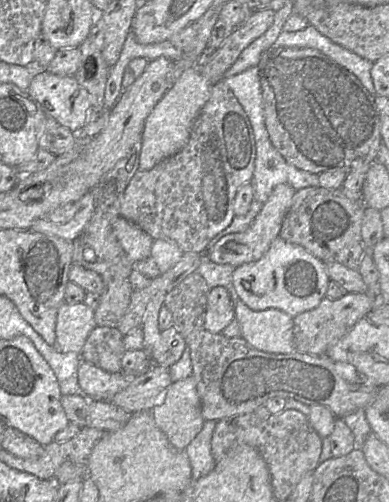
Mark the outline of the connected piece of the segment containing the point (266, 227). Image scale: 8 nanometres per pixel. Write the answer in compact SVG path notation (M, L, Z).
M288 184L277 185L246 231L224 236L212 249L207 248L204 255L213 263L229 264L234 267L258 261L267 252L271 243L279 237L283 219L292 205L295 193L296 191Z

